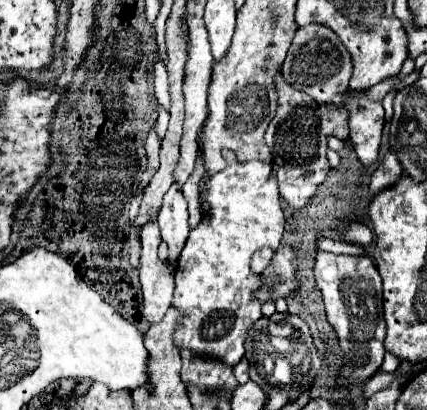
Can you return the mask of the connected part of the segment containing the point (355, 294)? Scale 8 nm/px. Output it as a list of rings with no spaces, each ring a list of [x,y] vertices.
[[[317,251],[315,255],[315,279],[323,293],[323,303],[327,319],[333,325],[341,349],[345,353],[345,363],[339,369],[339,379],[335,383],[351,385],[363,383],[383,363],[385,355],[385,323],[383,323],[383,299],[381,299],[381,275],[373,265],[369,255],[335,255],[327,251]]]

